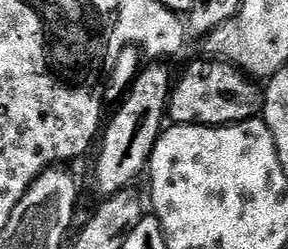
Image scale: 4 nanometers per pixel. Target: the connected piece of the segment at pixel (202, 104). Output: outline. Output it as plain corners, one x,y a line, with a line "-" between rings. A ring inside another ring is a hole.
201,58
186,68
182,77
177,77
170,90
168,116
174,124
204,124
221,126
253,120
261,113
264,92
251,77
238,68
221,60

